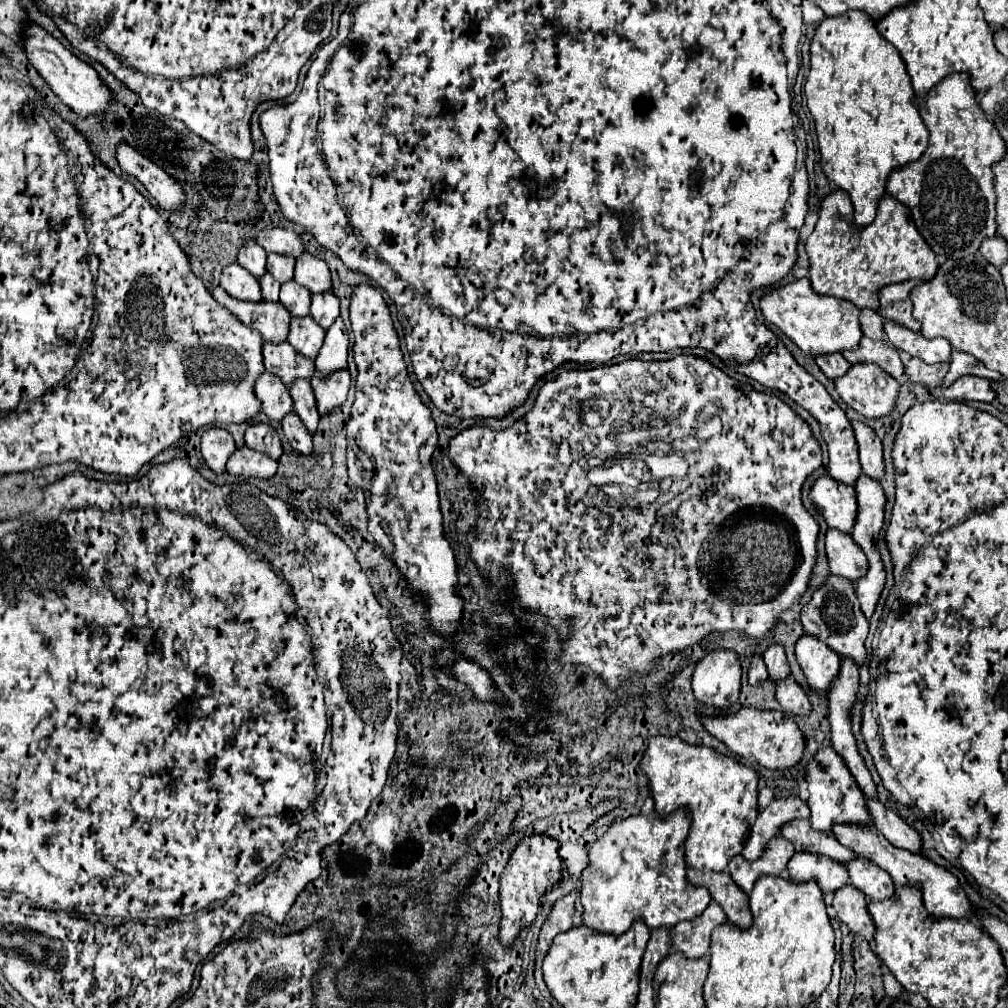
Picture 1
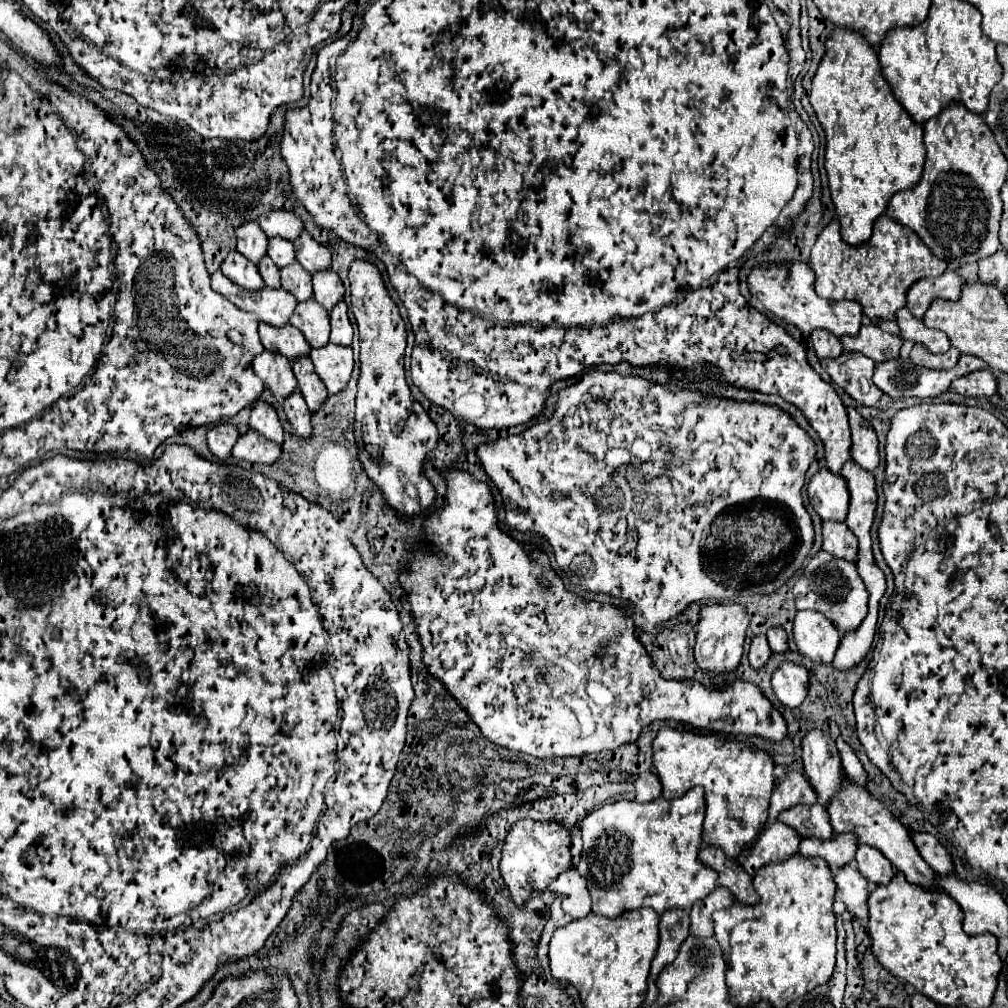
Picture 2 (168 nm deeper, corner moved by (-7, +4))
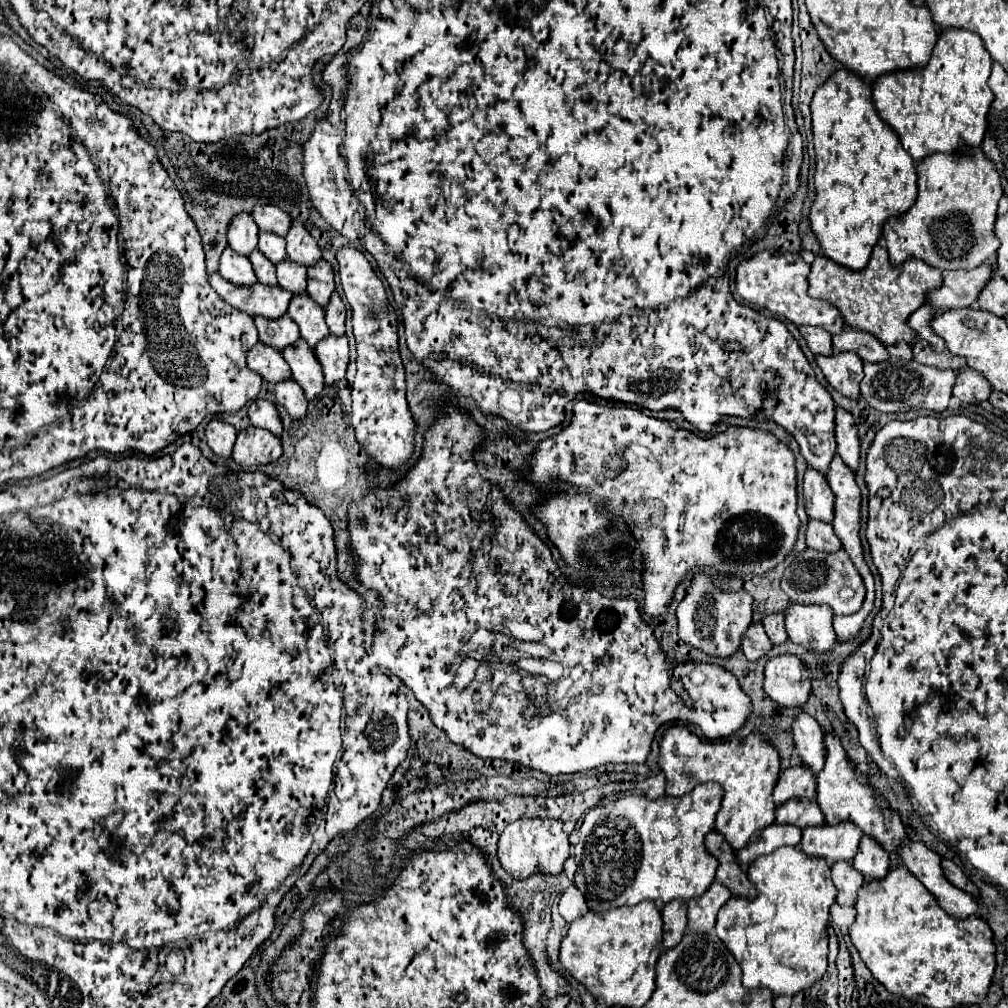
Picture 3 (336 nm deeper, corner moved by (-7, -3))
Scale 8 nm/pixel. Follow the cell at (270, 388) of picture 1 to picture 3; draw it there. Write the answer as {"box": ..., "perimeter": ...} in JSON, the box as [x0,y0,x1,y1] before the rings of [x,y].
{"box":[248,342,290,382],"perimeter":[[[256,342],[248,352],[248,368],[258,372],[266,382],[290,378],[290,368],[280,350],[270,350],[270,346],[262,346],[262,342]]]}

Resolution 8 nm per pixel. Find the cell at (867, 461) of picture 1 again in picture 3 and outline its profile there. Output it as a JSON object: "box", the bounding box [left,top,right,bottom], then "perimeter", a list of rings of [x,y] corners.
{"box":[834,406,860,470],"perimeter":[[[836,406],[834,422],[836,422],[836,444],[838,444],[836,452],[850,470],[856,470],[860,458],[860,440],[856,434],[854,418],[850,412]]]}

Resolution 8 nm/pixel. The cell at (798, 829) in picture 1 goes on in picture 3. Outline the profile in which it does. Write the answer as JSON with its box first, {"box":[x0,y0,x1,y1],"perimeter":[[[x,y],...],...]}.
{"box":[776,798,822,828],"perimeter":[[[792,798],[776,808],[776,822],[778,824],[794,824],[798,828],[808,826],[822,826],[822,810],[812,800],[798,800]]]}

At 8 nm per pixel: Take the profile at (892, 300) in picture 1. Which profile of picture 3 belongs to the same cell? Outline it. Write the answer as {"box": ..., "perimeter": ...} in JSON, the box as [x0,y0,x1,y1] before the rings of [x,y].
{"box":[928,264,994,310],"perimeter":[[[982,264],[974,270],[954,270],[944,276],[942,288],[934,290],[928,298],[928,304],[938,306],[938,310],[966,308],[976,302],[982,288],[992,280],[994,266]]]}

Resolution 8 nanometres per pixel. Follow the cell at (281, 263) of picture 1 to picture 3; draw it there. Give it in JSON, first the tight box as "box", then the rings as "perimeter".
{"box":[258,232,286,264],"perimeter":[[[260,232],[258,238],[260,238],[260,252],[262,252],[272,264],[278,264],[280,260],[286,258],[286,242],[284,242],[282,236]]]}

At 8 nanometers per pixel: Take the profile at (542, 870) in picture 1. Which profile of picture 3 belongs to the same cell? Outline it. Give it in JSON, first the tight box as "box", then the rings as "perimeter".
{"box":[498,818,568,878],"perimeter":[[[522,818],[506,826],[498,840],[498,858],[506,872],[514,878],[528,878],[536,872],[542,874],[560,874],[562,864],[566,862],[568,854],[568,834],[562,830],[560,820],[552,818]]]}

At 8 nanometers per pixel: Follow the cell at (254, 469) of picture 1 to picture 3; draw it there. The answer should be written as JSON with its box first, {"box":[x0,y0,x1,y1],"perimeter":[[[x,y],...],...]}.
{"box":[234,426,282,466],"perimeter":[[[248,426],[248,430],[238,432],[234,444],[234,462],[240,466],[262,466],[276,462],[282,456],[280,438],[268,430]]]}

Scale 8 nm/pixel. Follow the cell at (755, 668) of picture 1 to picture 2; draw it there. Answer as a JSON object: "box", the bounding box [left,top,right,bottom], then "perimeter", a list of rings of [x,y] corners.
{"box":[750,635,772,669],"perimeter":[[[758,635],[758,637],[754,637],[752,639],[752,645],[750,645],[750,665],[754,667],[754,669],[760,669],[760,667],[764,667],[766,665],[766,661],[770,659],[770,655],[772,655],[772,651],[770,651],[770,647],[768,647],[768,639],[766,639],[766,635]]]}

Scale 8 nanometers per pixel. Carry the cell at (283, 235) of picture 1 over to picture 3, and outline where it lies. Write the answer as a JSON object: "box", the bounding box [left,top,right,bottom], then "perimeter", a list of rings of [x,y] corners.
{"box":[252,204,292,236],"perimeter":[[[270,204],[254,206],[252,218],[260,230],[268,230],[278,236],[286,236],[286,232],[290,230],[290,222],[292,222],[292,218],[284,210],[280,210],[278,206],[270,206]]]}

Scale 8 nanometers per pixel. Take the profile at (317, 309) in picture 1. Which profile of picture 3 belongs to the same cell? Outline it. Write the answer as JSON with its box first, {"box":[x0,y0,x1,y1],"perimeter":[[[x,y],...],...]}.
{"box":[306,260,334,306],"perimeter":[[[318,260],[308,268],[308,288],[306,292],[320,304],[326,306],[330,302],[330,294],[334,292],[334,272],[326,260]]]}

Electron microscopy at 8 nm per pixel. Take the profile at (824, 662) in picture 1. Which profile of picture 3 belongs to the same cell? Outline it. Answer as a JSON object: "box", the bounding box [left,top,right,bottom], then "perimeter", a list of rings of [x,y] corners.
{"box":[784,604,836,652],"perimeter":[[[790,604],[784,612],[784,624],[788,638],[806,646],[810,652],[826,652],[836,644],[836,632],[832,628],[832,610],[826,604]]]}

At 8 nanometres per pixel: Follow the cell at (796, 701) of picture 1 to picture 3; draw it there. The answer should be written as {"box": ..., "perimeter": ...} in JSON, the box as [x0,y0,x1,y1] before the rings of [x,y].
{"box":[764,654,812,708],"perimeter":[[[780,654],[764,666],[764,692],[780,706],[800,708],[806,704],[812,688],[806,666],[794,654]]]}

